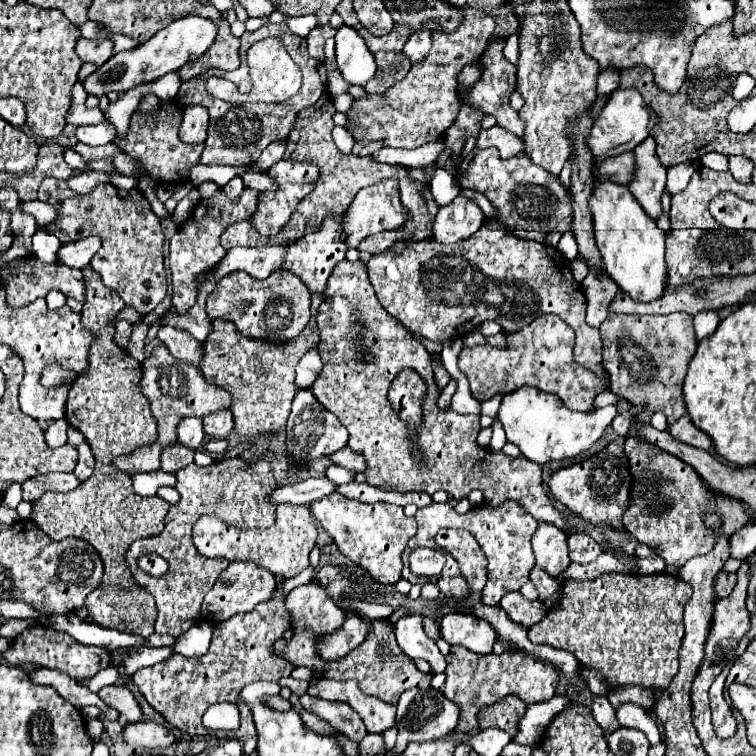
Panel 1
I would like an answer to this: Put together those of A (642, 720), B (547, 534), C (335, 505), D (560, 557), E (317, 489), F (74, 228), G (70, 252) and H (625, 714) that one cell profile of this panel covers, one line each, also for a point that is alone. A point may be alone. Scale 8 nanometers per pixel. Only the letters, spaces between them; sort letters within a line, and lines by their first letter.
A H
B D
C
E
F
G

